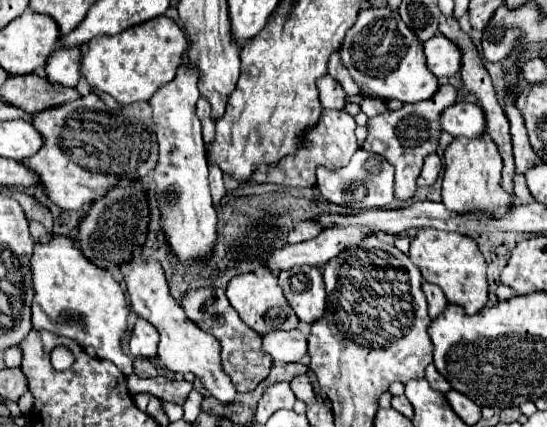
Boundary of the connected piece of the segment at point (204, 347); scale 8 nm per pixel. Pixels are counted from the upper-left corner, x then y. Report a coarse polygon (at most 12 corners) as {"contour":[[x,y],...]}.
{"contour":[[155,258],[119,270],[131,308],[161,340],[171,372],[193,372],[213,398],[237,390],[221,370],[219,342],[169,292]]}

